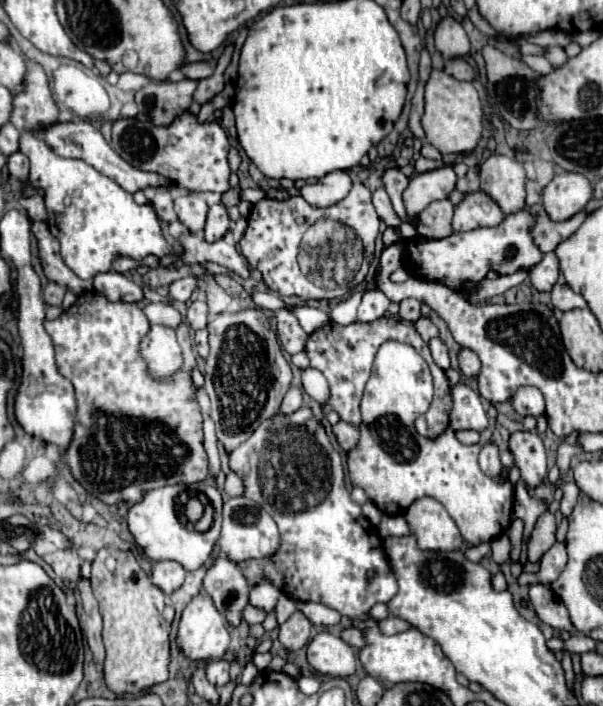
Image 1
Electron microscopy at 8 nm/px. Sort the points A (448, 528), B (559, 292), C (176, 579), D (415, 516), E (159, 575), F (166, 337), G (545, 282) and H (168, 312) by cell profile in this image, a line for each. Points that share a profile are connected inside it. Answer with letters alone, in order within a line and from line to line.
A D
B
C E
F
G
H

